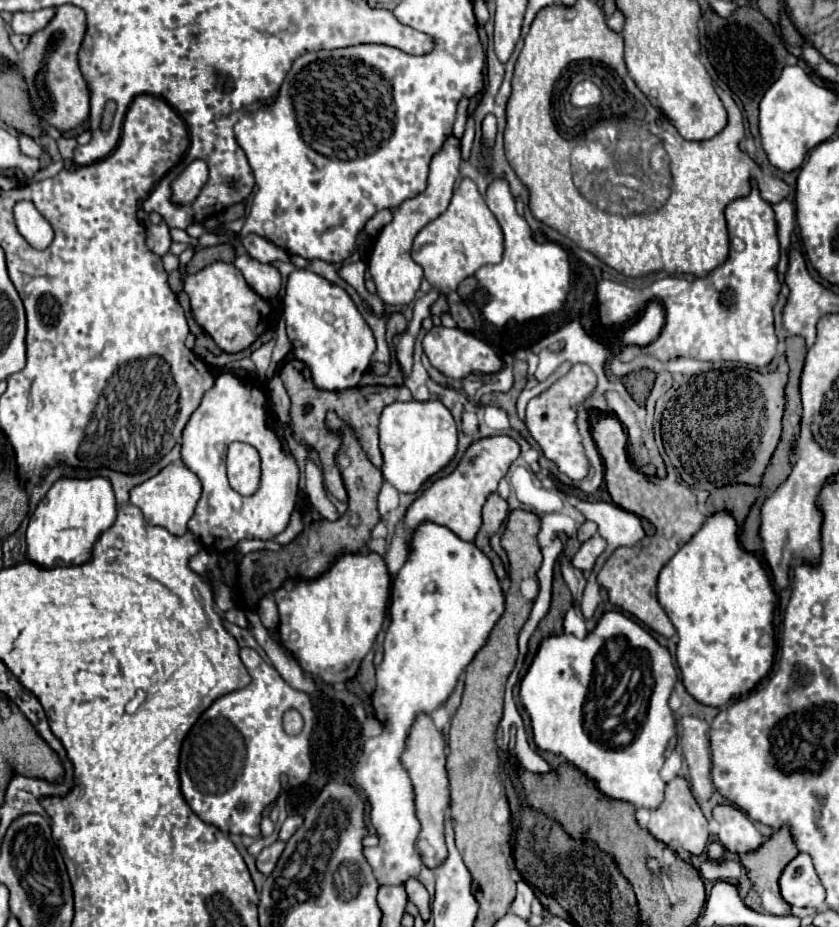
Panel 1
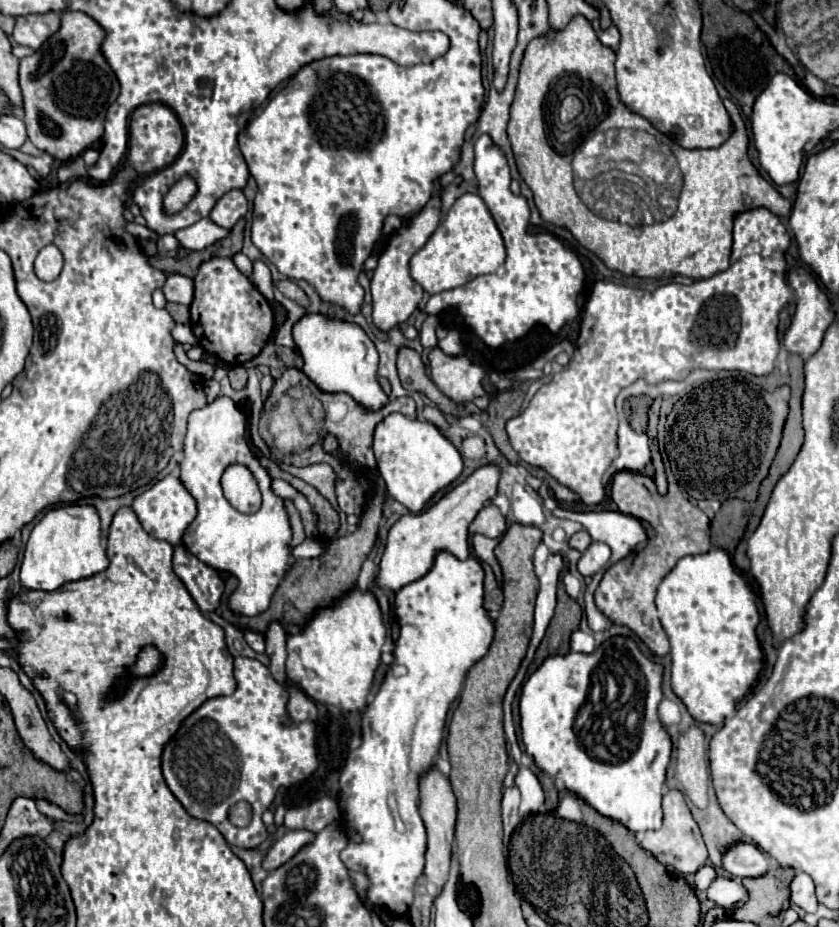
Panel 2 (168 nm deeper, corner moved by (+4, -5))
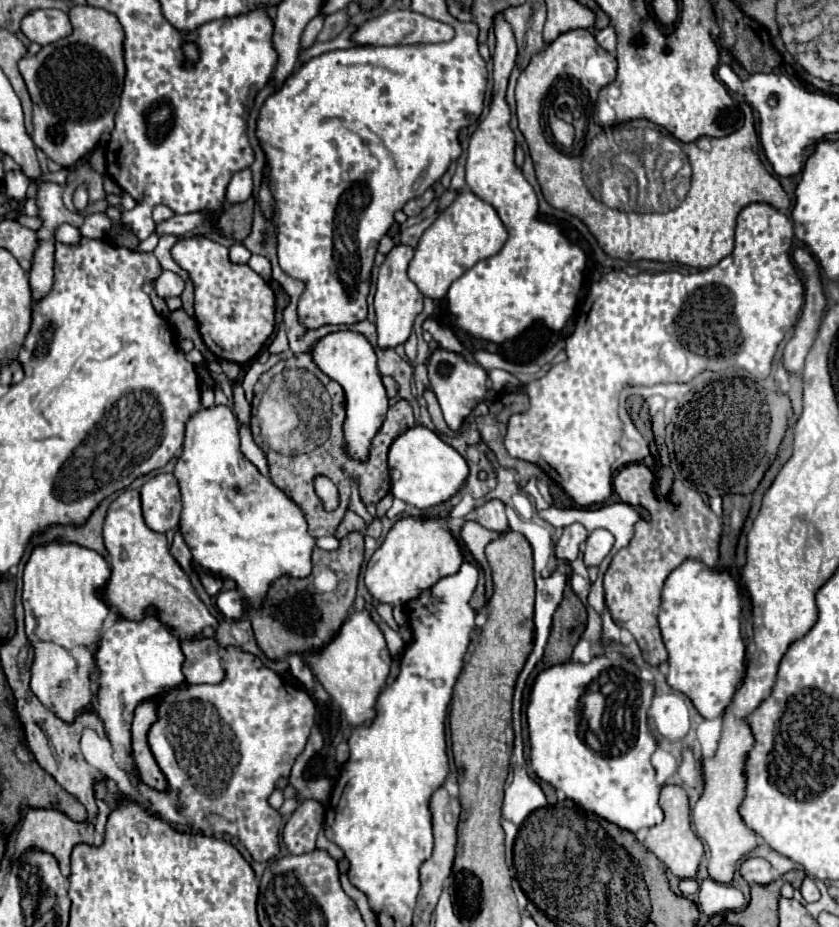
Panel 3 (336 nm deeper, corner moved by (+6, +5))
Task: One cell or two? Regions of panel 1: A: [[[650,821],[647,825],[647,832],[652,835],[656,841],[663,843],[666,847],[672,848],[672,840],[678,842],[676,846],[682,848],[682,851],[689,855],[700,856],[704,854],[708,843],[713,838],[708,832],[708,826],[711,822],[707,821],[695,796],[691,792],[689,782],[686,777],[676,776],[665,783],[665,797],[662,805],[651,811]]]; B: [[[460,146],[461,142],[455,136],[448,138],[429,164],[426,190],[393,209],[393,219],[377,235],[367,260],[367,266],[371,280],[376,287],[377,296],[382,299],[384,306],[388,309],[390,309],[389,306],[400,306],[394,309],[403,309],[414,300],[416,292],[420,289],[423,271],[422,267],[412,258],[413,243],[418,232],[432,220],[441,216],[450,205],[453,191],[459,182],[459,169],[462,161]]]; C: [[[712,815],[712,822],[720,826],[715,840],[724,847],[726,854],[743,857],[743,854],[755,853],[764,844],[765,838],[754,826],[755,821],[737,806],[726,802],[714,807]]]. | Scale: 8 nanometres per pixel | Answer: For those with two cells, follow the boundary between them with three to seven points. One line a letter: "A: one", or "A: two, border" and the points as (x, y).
A: one
B: one
C: one

